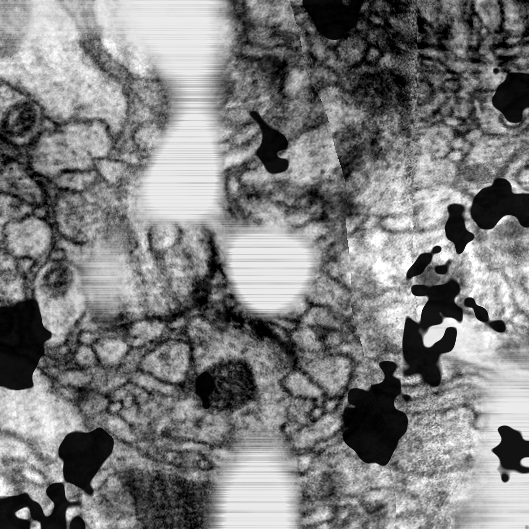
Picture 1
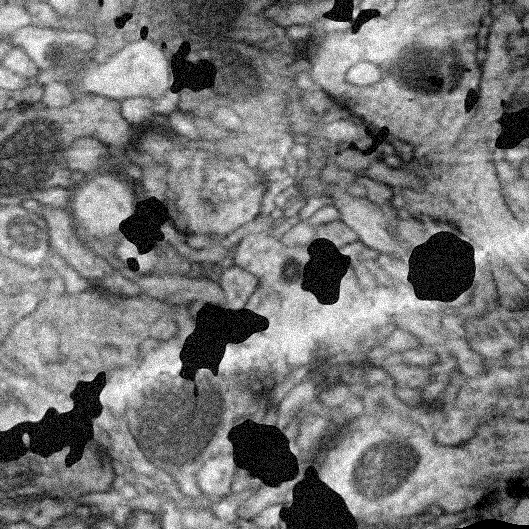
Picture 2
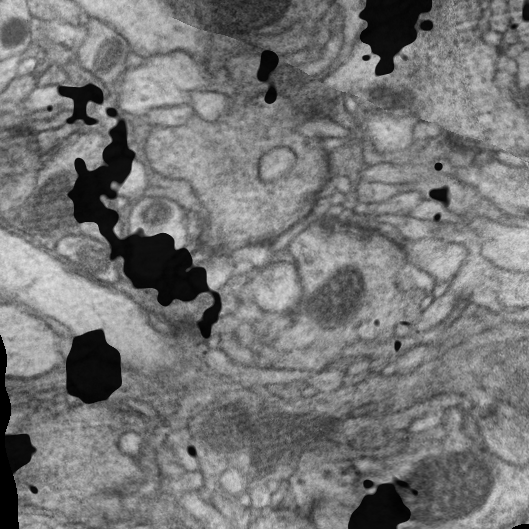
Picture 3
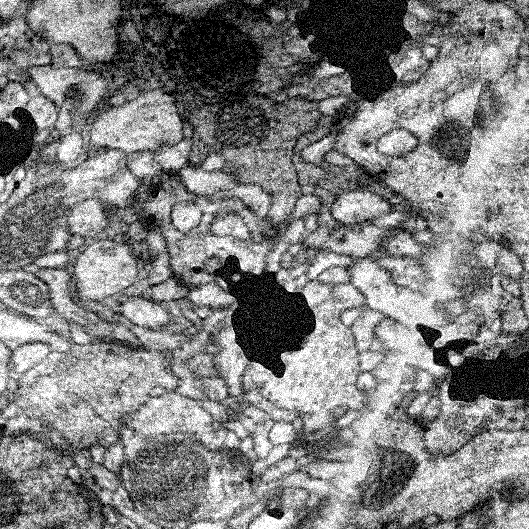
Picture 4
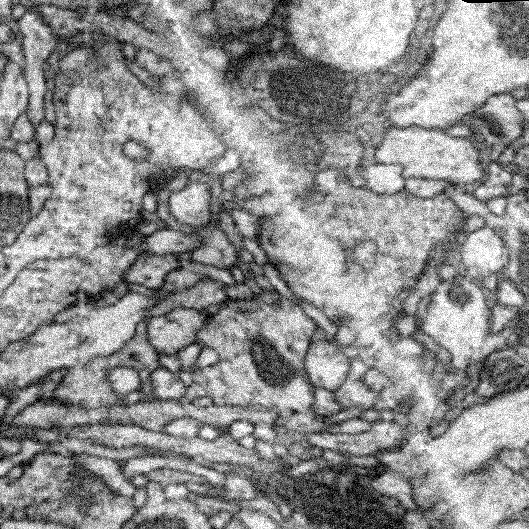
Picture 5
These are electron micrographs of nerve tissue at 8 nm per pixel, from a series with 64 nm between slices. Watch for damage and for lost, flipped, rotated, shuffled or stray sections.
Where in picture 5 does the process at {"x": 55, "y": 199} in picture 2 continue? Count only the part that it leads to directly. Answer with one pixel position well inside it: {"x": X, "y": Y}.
{"x": 508, "y": 294}

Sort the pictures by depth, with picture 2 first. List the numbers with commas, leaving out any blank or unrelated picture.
2, 4, 5, 3, 1

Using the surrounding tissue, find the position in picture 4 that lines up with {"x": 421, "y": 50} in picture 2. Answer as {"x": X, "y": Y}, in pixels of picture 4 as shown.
{"x": 451, "y": 118}

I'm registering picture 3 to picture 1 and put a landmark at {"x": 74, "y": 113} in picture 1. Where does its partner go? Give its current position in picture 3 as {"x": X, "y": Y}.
{"x": 157, "y": 44}

